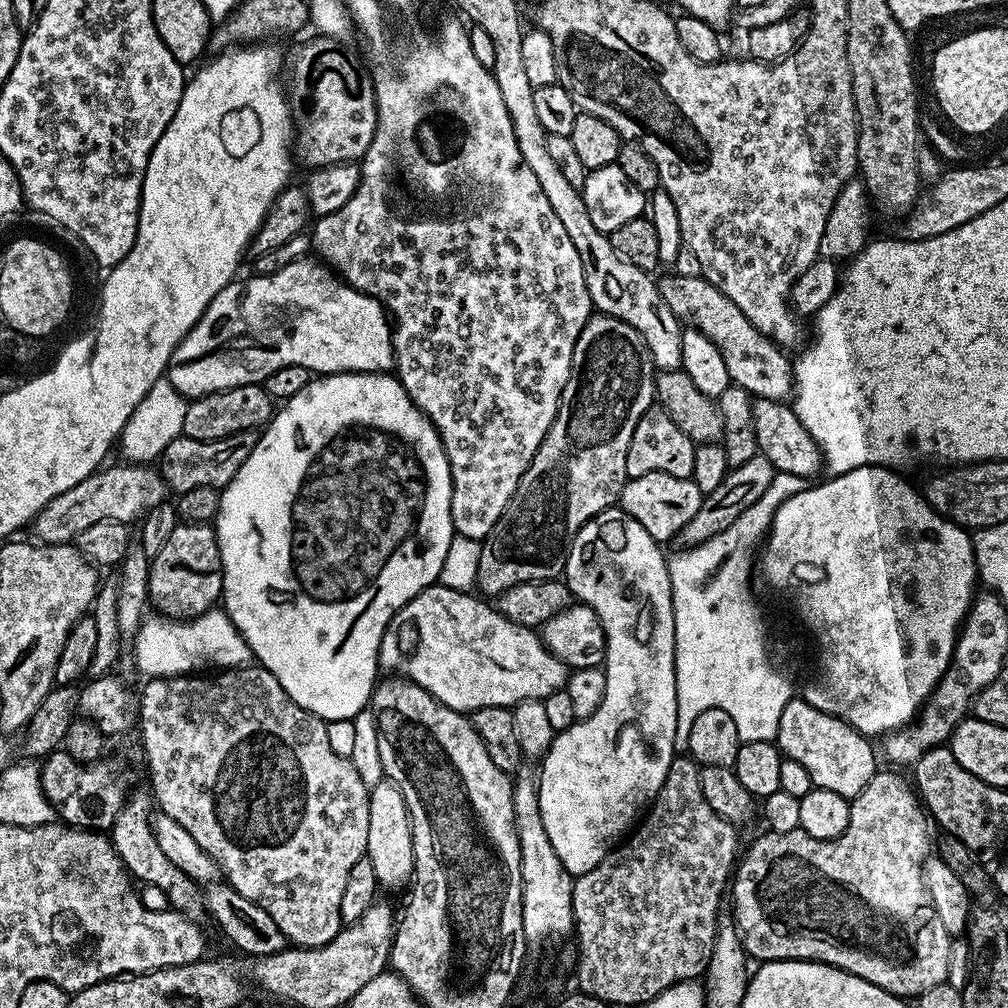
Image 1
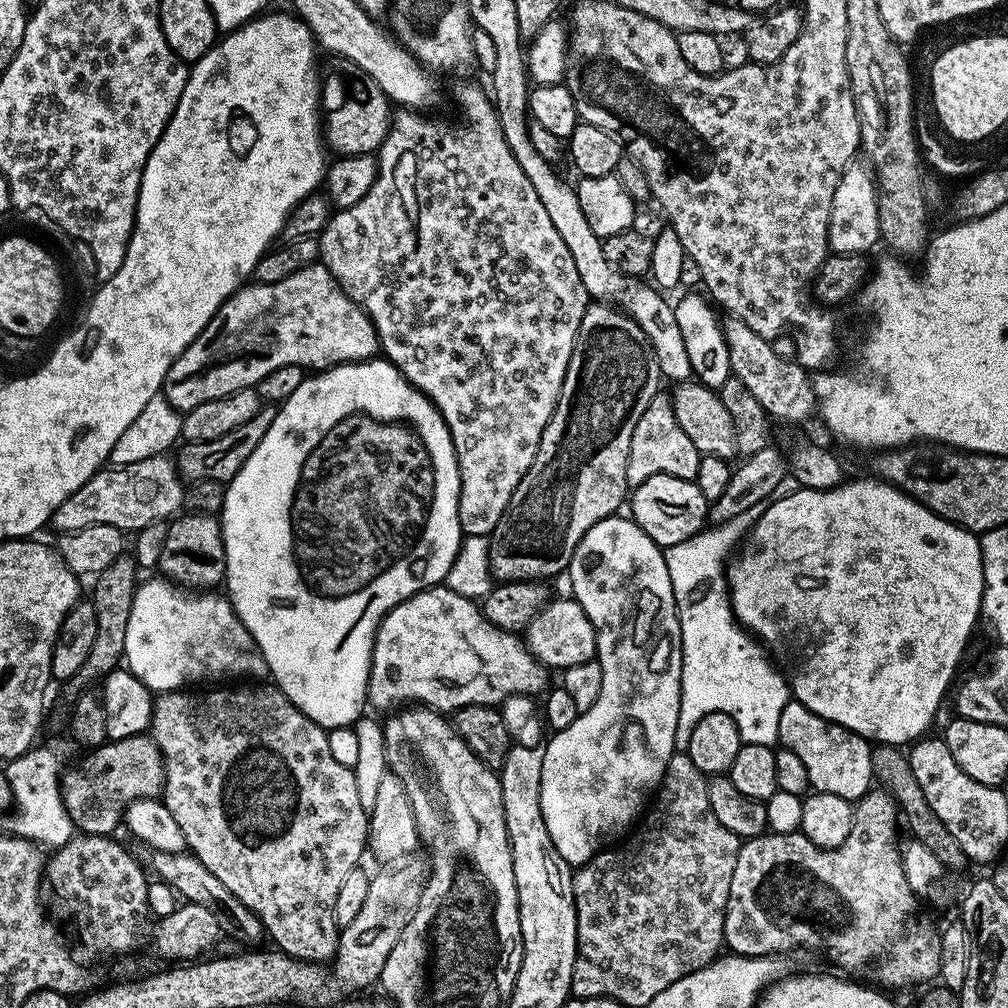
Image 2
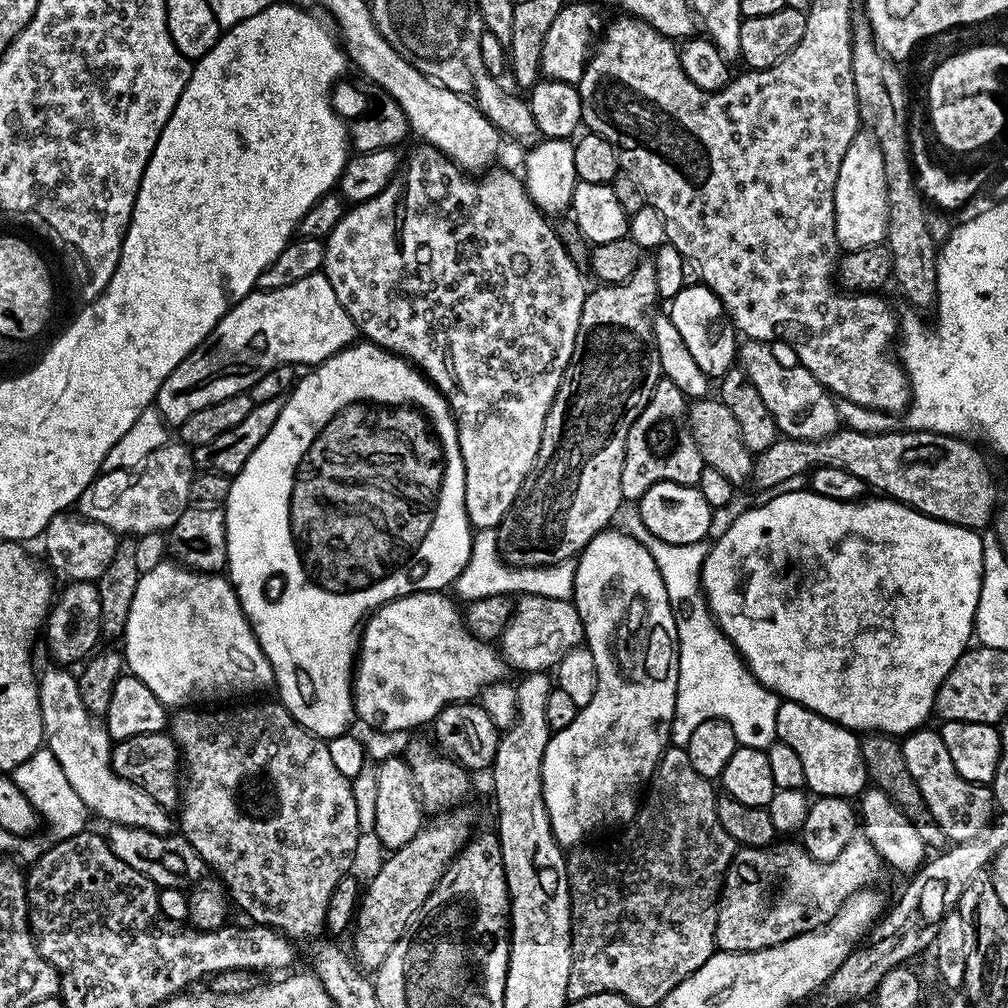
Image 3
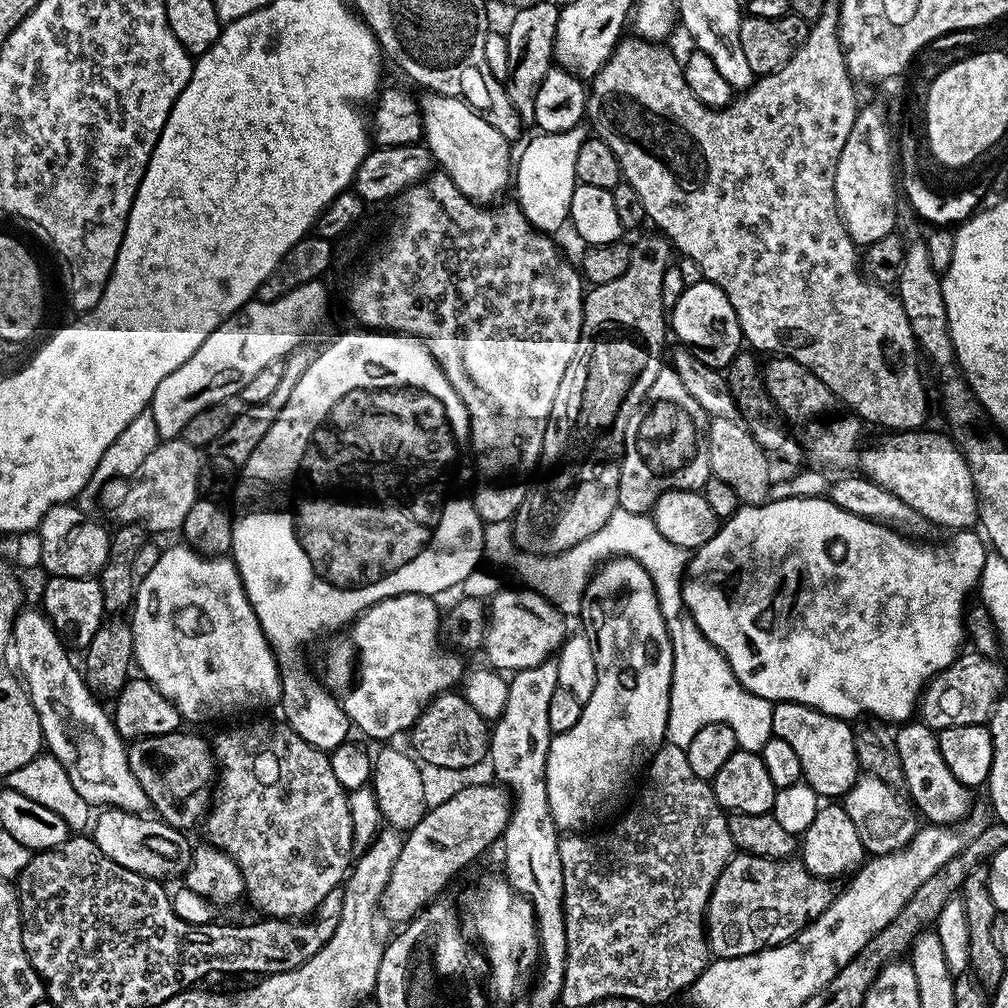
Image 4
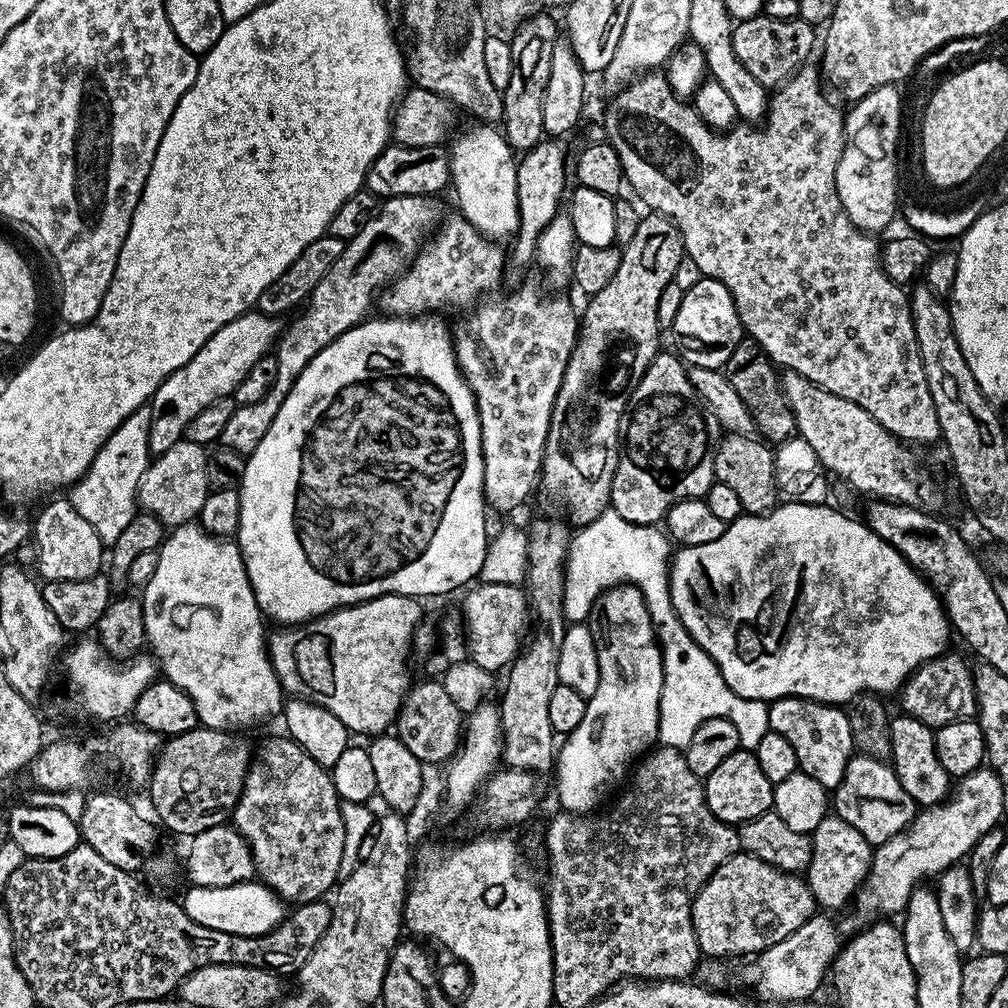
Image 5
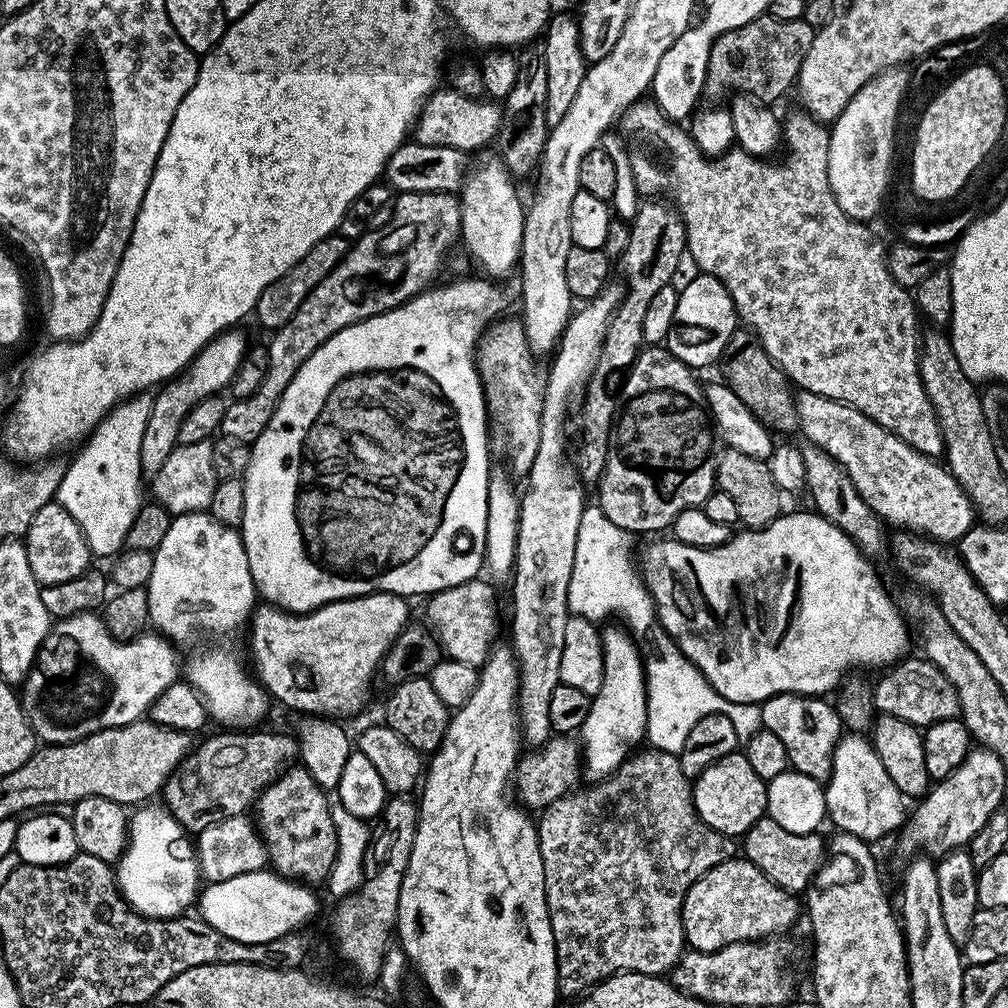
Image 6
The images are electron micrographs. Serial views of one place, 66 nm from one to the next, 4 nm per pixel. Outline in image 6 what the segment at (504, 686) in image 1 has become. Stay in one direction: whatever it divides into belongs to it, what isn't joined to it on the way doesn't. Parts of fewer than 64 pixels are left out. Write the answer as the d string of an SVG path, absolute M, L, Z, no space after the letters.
M372 592L368 596L352 596L348 600L336 600L333 604L324 604L321 608L315 608L312 612L297 614L294 612L285 612L283 608L267 602L261 603L259 607L253 611L250 617L250 629L252 633L248 636L248 648L252 651L252 660L250 656L250 664L254 669L254 675L257 680L263 684L267 690L269 697L273 701L281 700L288 708L294 711L304 711L304 714L323 714L328 718L336 718L340 716L352 716L364 703L368 700L368 691L372 688L372 676L377 675L382 658L390 650L390 646L398 638L398 634L404 628L408 627L410 617L408 617L409 601L403 596L395 596L392 592Z

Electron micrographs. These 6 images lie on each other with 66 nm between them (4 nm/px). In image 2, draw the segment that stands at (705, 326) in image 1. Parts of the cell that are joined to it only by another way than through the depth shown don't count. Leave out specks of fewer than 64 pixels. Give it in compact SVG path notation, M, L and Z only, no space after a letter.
M728 318L723 321L722 325L726 346L729 347L731 375L736 376L743 382L754 394L754 398L758 398L758 402L762 402L762 410L766 410L773 421L781 420L784 424L800 424L803 420L808 420L811 416L814 416L817 411L816 395L812 389L812 376L809 369L802 367L799 362L793 362L791 359L789 359L790 361L783 360L772 349L775 348L773 341L754 334L754 330L750 330L750 326L746 326L746 322Z

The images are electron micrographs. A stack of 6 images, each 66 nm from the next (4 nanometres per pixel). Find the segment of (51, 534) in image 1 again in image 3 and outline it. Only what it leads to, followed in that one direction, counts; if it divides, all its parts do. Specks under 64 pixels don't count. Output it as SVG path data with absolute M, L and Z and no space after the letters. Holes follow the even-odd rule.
M183 442L163 444L154 454L146 454L133 470L104 470L82 490L79 515L102 522L111 532L139 538L151 532L167 533L189 508L190 482L194 475L192 453ZM176 443L176 444L175 444Z

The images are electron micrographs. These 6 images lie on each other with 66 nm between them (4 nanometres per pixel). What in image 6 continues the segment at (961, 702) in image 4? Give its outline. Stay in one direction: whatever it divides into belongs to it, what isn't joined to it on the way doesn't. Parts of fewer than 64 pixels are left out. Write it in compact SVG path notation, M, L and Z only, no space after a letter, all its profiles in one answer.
M901 659L891 665L883 673L880 681L875 681L872 690L872 700L876 704L877 713L894 718L902 718L902 722L910 722L921 730L931 724L937 724L943 720L955 720L960 716L960 703L954 686L938 670L936 664L926 659L917 660Z

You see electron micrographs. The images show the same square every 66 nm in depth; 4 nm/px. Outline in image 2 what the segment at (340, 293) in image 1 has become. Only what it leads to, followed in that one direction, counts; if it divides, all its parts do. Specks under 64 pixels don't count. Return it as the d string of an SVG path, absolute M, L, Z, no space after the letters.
M317 262L306 266L302 270L298 270L294 274L290 274L290 278L282 278L282 282L274 282L273 284L248 282L240 287L240 289L219 308L214 314L214 318L210 318L210 322L202 330L202 334L198 334L198 338L194 338L194 342L190 342L190 346L186 346L186 350L182 350L182 354L178 354L178 358L170 366L170 370L164 379L162 395L164 399L170 402L170 406L174 406L177 412L183 414L194 410L194 406L202 406L202 402L210 402L211 400L217 400L223 396L229 396L243 388L255 388L259 380L266 378L266 374L270 374L270 370L278 370L278 366L297 364L299 368L305 370L323 370L325 368L331 368L334 364L350 364L358 360L371 360L377 355L379 347L380 339L376 337L376 331L372 325L371 318L368 317L368 313L365 312L363 308L357 306L357 304L340 289L338 282L330 274L330 270L326 270L323 264Z

